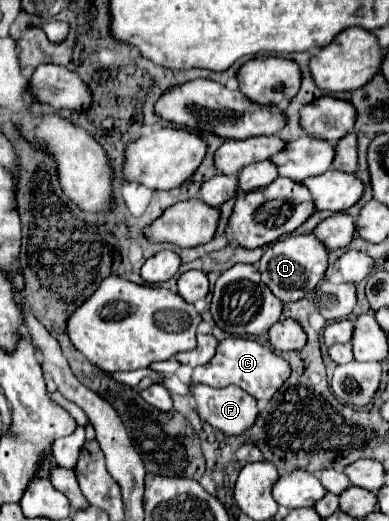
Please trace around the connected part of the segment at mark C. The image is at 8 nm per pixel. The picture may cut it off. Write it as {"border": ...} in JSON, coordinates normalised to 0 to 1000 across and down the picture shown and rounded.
{"border":[[[581,649],[581,653],[571,653],[560,660],[560,676],[540,691],[540,699],[509,702],[494,714],[499,733],[519,733],[519,737],[535,737],[550,745],[602,737],[602,741],[617,741],[632,752],[643,752],[643,760],[653,760],[663,772],[694,768],[740,722],[746,722],[746,702],[730,687],[710,683],[694,668],[668,664],[663,656],[638,653],[638,649]]]}

